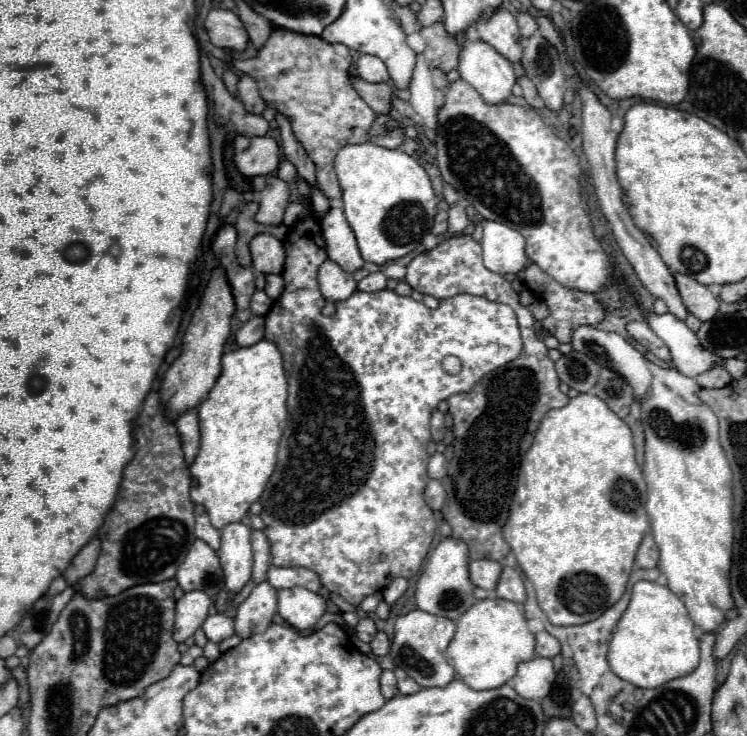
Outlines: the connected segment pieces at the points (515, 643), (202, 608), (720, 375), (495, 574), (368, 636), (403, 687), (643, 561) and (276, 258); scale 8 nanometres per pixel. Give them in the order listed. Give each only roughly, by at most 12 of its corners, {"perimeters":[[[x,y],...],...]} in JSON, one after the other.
{"perimeters":[[[475,602],[445,652],[473,690],[535,658],[519,604]],[[201,590],[177,600],[173,638],[185,642],[209,614]],[[725,366],[709,368],[695,380],[701,388],[723,388],[731,382]],[[469,562],[471,582],[483,590],[495,590],[501,562]],[[363,616],[355,636],[371,642],[377,632],[373,618]],[[395,668],[399,694],[415,694],[421,686],[401,668]],[[651,534],[637,550],[637,568],[655,568],[659,550]],[[271,234],[251,240],[253,268],[281,274],[283,244]]]}

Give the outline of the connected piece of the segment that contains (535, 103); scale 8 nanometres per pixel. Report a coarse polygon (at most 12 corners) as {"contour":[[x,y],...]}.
{"contour":[[521,78],[525,102],[539,110],[545,102],[539,98],[535,84],[529,78]]}

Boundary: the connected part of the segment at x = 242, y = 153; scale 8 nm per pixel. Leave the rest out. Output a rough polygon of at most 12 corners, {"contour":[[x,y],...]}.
{"contour":[[237,136],[235,166],[253,178],[281,162],[269,136]]}

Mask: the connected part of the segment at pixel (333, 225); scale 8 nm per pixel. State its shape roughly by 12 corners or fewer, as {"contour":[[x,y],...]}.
{"contour":[[341,208],[321,218],[327,256],[343,270],[365,262]]}

